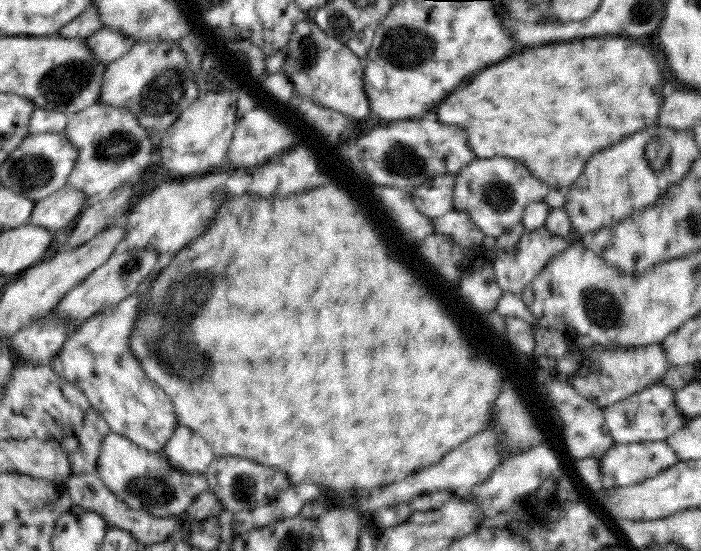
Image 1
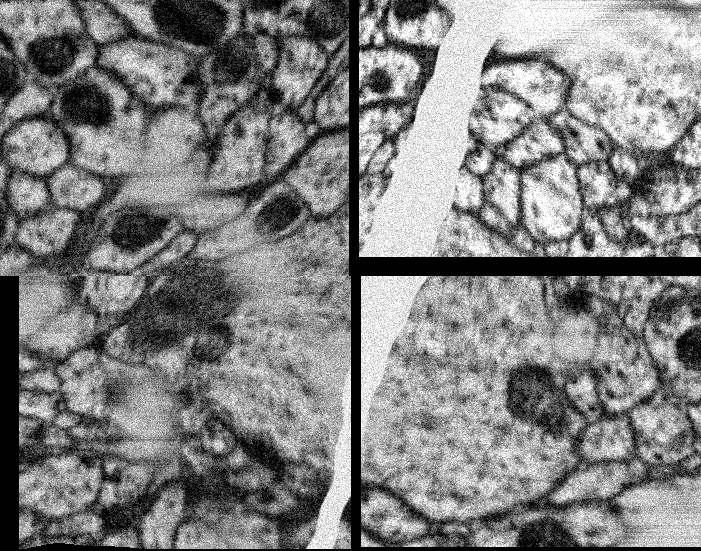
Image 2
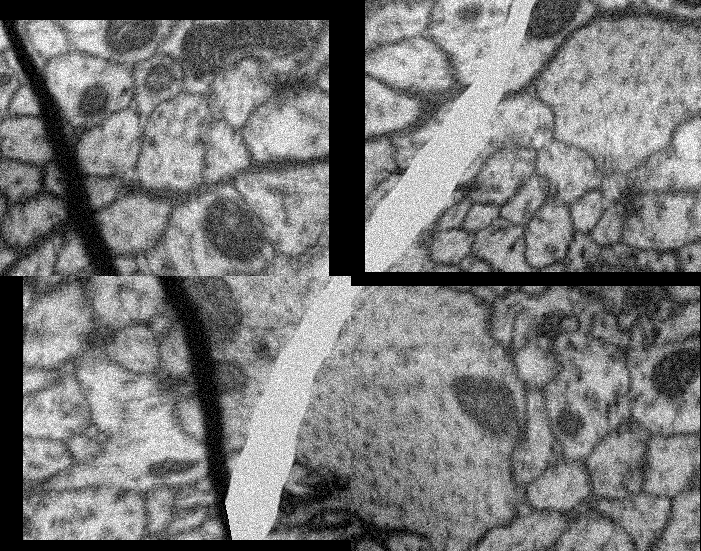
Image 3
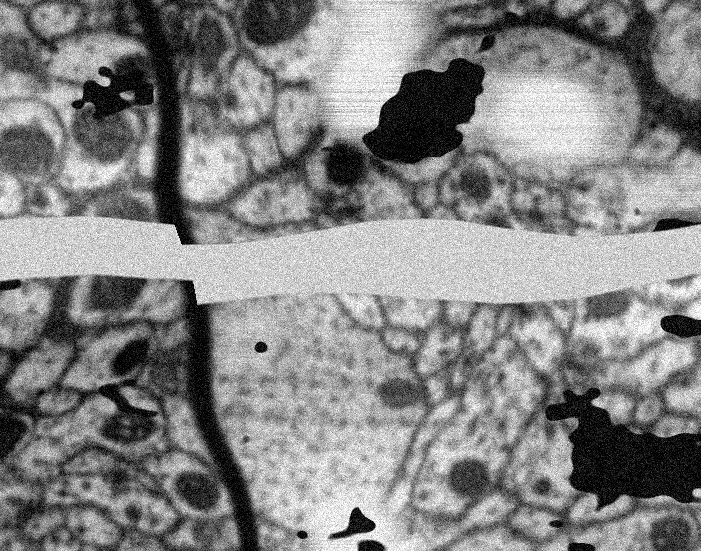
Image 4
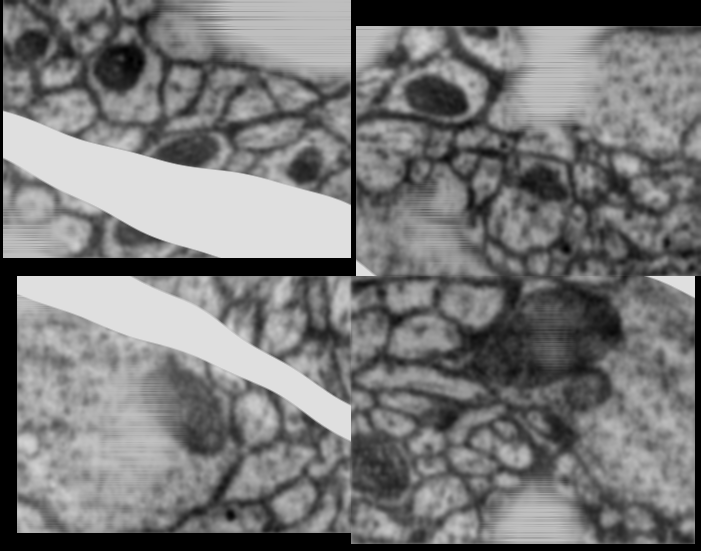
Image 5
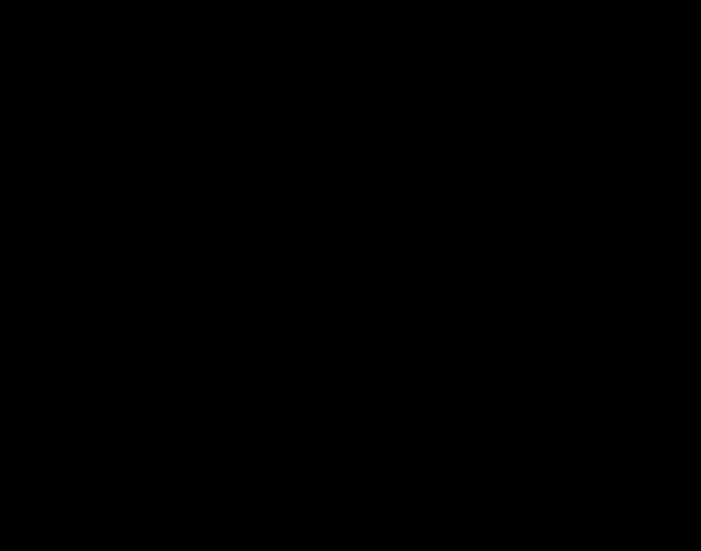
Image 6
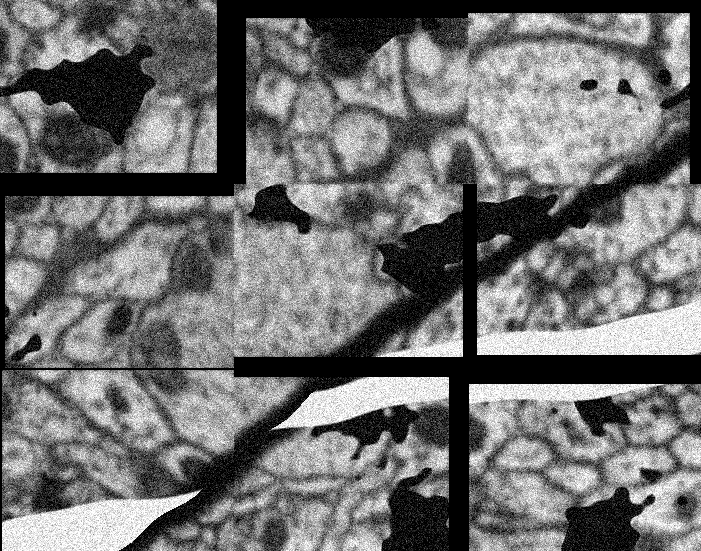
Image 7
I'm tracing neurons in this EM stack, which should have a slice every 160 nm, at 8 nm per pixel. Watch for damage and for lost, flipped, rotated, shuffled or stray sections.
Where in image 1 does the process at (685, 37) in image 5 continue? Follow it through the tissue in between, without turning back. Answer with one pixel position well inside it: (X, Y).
(549, 106)

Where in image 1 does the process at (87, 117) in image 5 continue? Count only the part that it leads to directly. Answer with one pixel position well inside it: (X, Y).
(39, 168)

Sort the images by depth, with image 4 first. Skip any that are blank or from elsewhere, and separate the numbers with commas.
4, 7, 1, 3, 2, 5

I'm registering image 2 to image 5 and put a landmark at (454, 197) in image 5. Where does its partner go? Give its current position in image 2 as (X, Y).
(471, 187)

